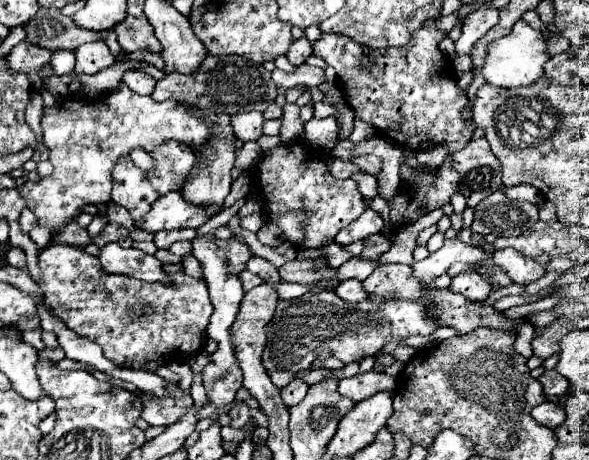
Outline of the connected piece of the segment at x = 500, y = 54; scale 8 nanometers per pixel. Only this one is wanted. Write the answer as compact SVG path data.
M518 20L508 36L494 40L488 46L486 64L482 66L484 78L488 80L488 84L500 86L500 88L520 88L520 86L530 86L532 82L538 82L540 76L544 74L544 64L550 60L546 42L548 40L540 30L534 30L524 20Z

